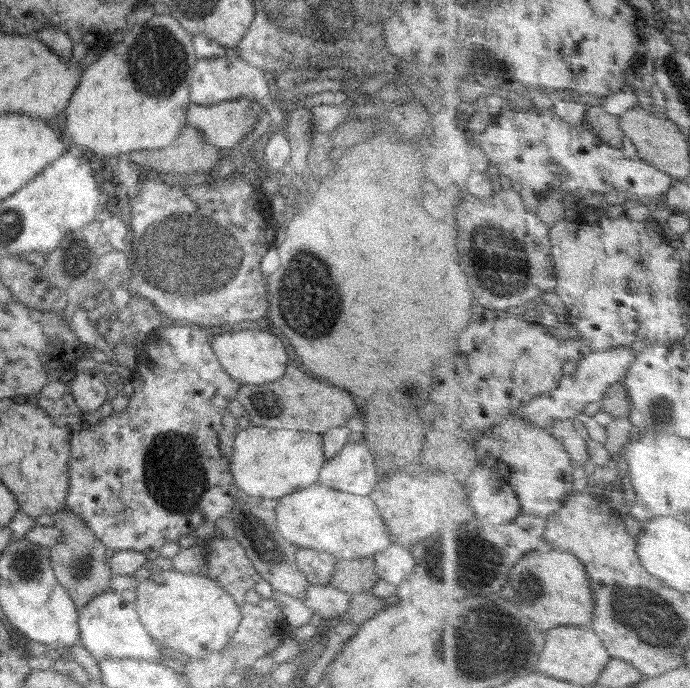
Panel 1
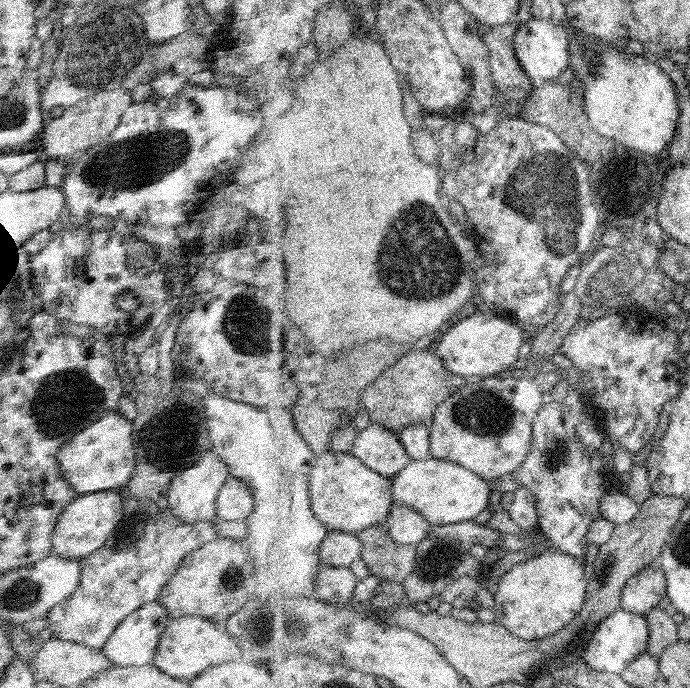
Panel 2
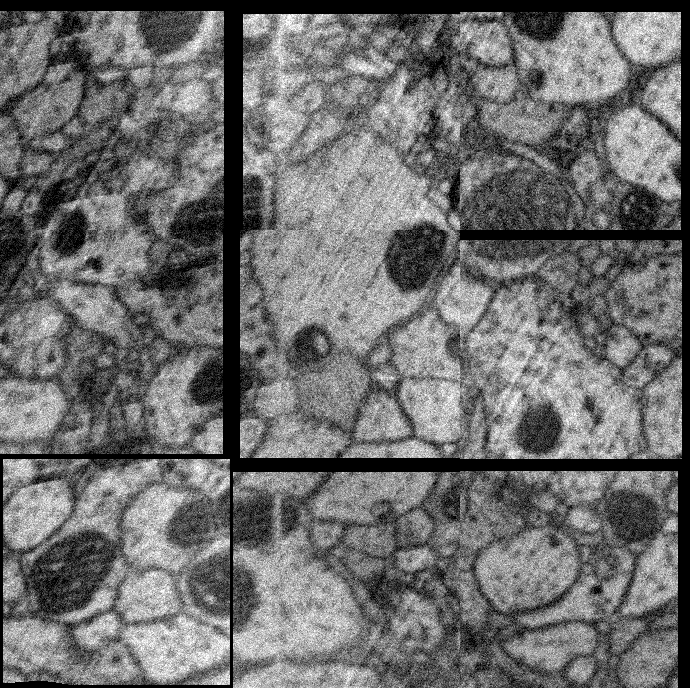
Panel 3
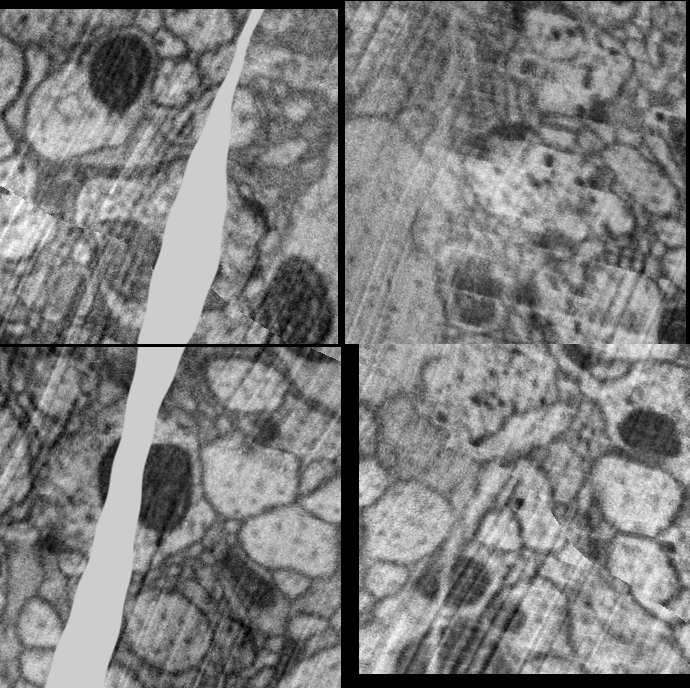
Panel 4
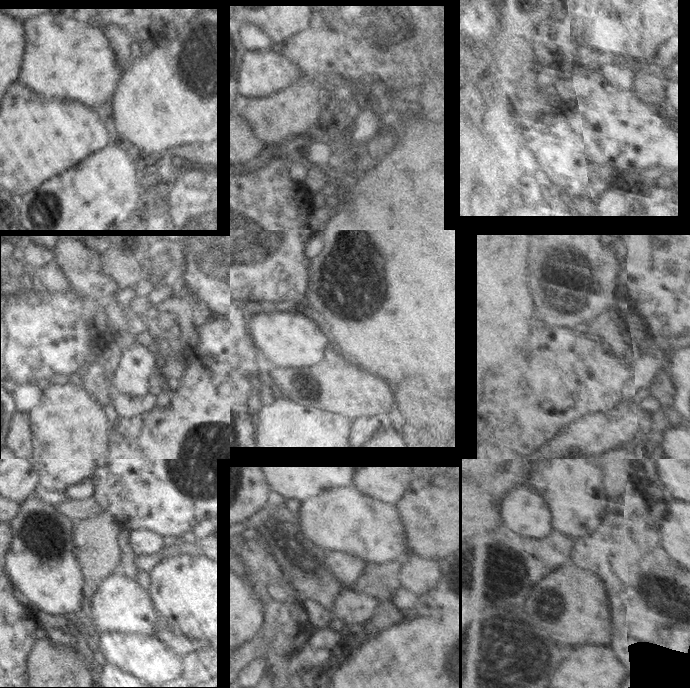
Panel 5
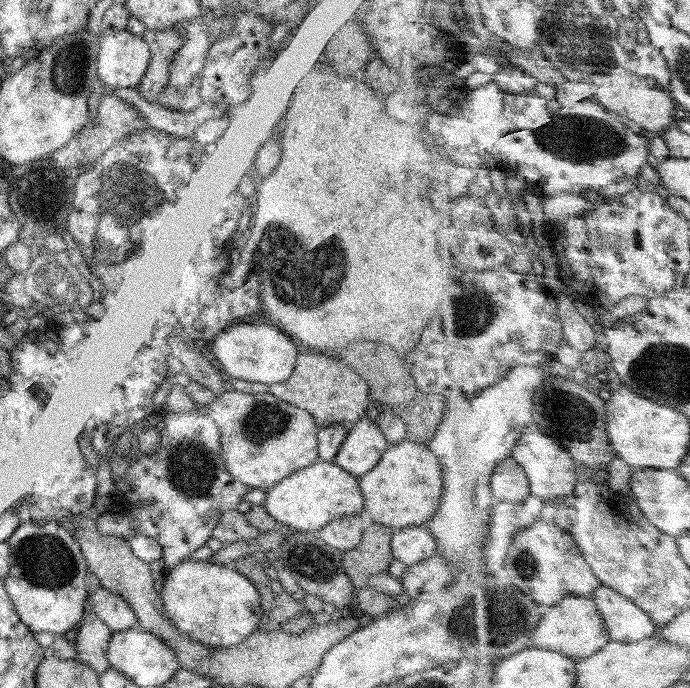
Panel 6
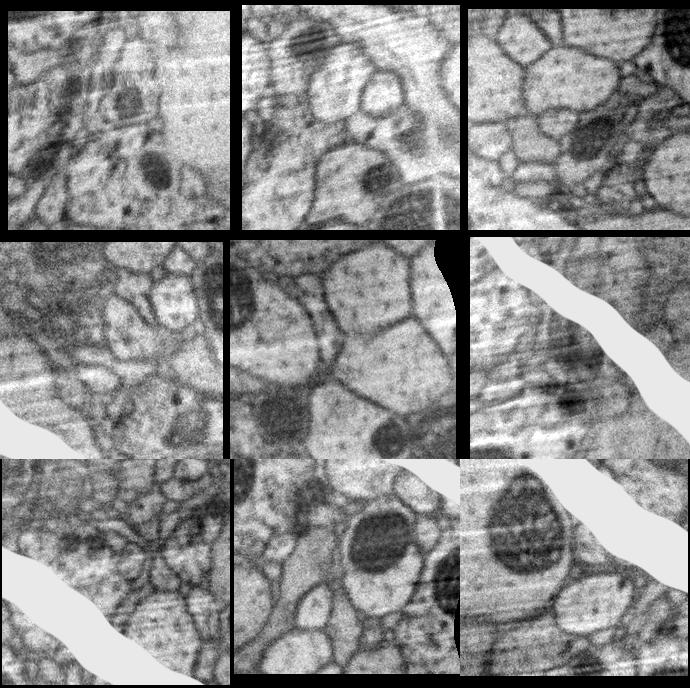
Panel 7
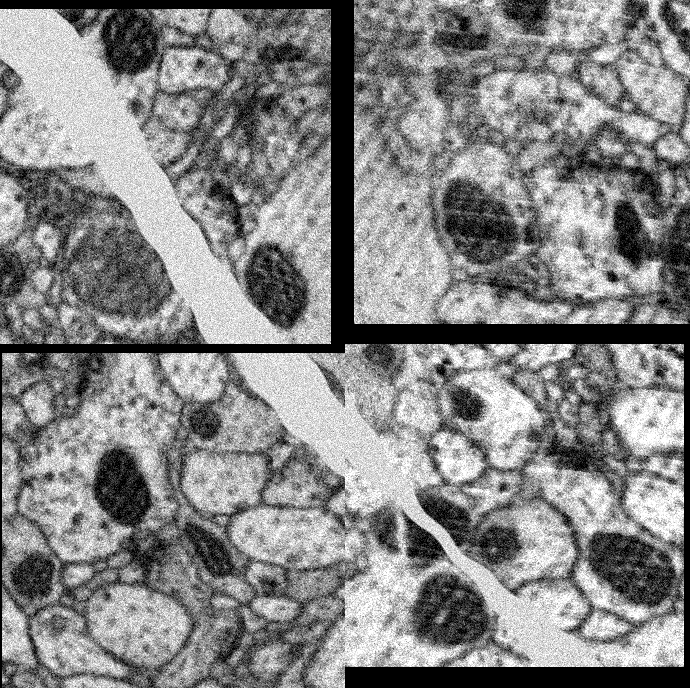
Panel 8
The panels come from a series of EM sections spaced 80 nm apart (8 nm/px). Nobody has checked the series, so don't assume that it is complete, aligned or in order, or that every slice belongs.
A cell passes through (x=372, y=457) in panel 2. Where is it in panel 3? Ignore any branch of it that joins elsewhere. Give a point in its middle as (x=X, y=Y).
(x=380, y=418)

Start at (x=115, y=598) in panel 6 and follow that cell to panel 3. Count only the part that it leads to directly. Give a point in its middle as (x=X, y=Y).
(x=590, y=599)

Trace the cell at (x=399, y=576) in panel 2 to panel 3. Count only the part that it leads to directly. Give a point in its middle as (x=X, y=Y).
(x=379, y=541)

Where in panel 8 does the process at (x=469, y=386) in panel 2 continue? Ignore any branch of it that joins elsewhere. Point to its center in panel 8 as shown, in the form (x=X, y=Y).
(x=220, y=484)

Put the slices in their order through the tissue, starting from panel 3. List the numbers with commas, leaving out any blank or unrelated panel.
3, 8, 1, 5, 4, 7, 6, 2

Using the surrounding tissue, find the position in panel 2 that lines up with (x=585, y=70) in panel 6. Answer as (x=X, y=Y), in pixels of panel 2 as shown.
(x=94, y=79)

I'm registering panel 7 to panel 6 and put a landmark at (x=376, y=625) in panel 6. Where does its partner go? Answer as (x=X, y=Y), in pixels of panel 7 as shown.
(x=541, y=214)

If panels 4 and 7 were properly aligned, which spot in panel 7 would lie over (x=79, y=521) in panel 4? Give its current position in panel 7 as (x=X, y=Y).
(x=274, y=506)

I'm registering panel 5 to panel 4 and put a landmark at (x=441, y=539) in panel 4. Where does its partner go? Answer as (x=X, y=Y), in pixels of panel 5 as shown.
(x=470, y=528)

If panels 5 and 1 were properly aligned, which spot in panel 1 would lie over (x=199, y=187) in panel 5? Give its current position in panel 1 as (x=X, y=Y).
(x=153, y=194)

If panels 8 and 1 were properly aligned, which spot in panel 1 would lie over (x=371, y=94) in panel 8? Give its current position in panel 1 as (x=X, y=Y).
(x=395, y=129)

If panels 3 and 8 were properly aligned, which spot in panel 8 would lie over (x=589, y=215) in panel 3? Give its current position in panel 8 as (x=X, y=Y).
(x=51, y=273)

